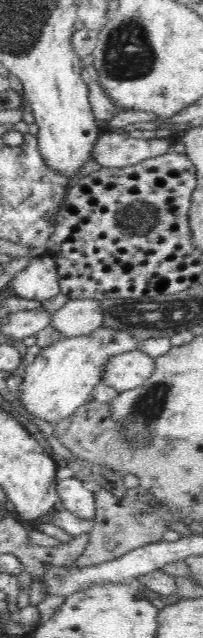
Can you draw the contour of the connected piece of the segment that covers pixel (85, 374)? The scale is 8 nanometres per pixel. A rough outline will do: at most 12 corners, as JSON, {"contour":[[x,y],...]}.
{"contour":[[100,326],[41,348],[18,401],[58,423],[141,339]]}

